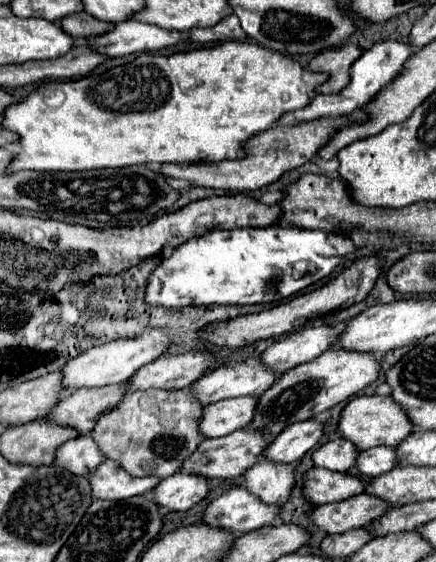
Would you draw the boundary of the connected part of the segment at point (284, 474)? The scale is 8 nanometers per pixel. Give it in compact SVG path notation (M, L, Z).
M266 459L254 463L246 475L246 489L266 505L284 505L294 485L294 465L278 465Z

